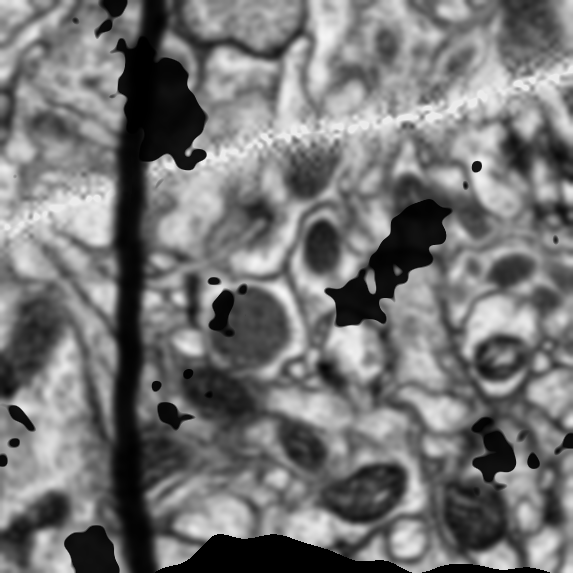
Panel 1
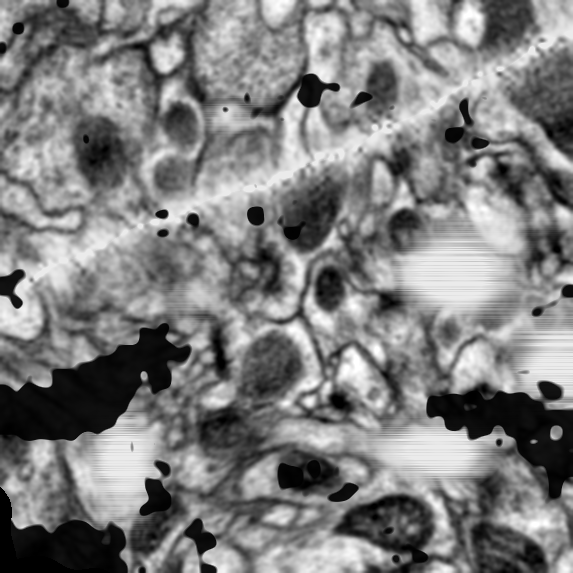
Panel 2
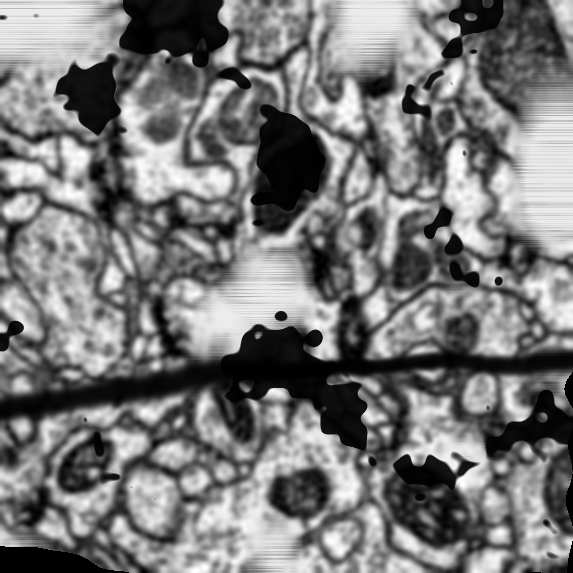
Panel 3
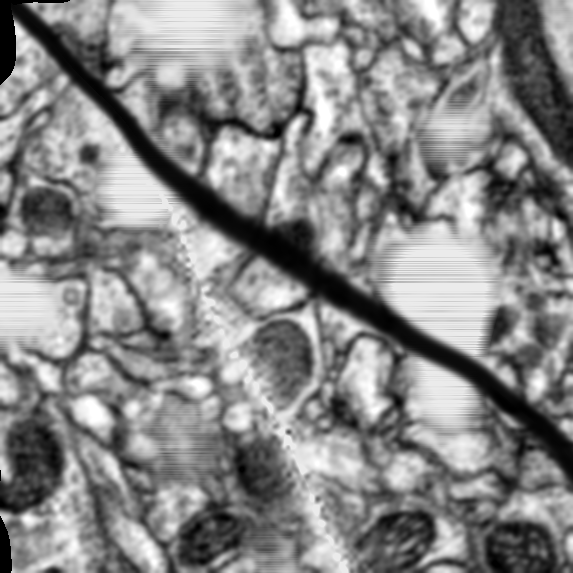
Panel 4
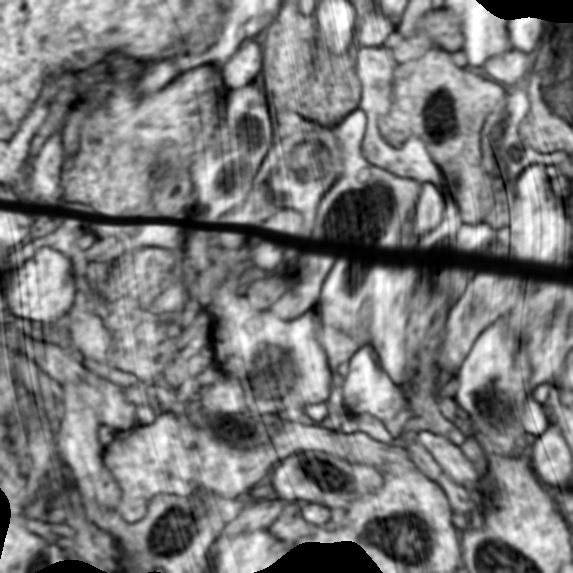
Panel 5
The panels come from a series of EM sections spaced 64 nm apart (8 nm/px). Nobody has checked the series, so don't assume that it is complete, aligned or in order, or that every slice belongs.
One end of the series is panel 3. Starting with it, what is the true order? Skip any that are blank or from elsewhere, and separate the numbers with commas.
3, 5, 2, 1, 4

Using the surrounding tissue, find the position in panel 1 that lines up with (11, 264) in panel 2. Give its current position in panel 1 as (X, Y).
(83, 177)

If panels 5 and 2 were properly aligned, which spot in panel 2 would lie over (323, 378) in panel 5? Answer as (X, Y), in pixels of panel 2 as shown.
(317, 367)

